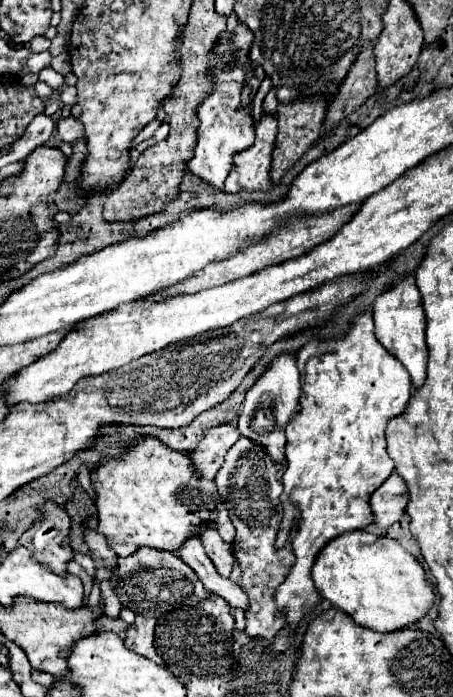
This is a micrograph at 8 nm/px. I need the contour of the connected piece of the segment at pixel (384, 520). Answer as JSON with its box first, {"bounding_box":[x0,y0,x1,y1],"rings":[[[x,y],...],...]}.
{"bounding_box":[370,473,408,529],"rings":[[[392,473],[386,483],[372,493],[370,507],[374,513],[374,525],[386,529],[392,523],[400,521],[400,517],[406,513],[408,505],[408,487],[402,477]]]}

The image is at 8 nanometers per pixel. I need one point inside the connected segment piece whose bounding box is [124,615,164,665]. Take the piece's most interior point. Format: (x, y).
(140, 635)

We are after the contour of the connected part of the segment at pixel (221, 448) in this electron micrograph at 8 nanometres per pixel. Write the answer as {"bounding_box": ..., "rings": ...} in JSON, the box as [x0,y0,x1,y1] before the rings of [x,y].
{"bounding_box":[190,425,240,479],"rings":[[[218,425],[210,429],[200,441],[198,449],[190,453],[192,465],[202,473],[204,479],[214,479],[224,463],[226,451],[240,439],[240,431],[236,425]]]}

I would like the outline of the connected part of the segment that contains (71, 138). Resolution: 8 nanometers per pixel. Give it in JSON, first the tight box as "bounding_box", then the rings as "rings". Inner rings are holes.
{"bounding_box":[56,115,84,143],"rings":[[[72,115],[58,119],[56,131],[58,131],[58,139],[68,141],[68,143],[74,143],[80,135],[84,135],[84,127],[78,121],[74,121]]]}

